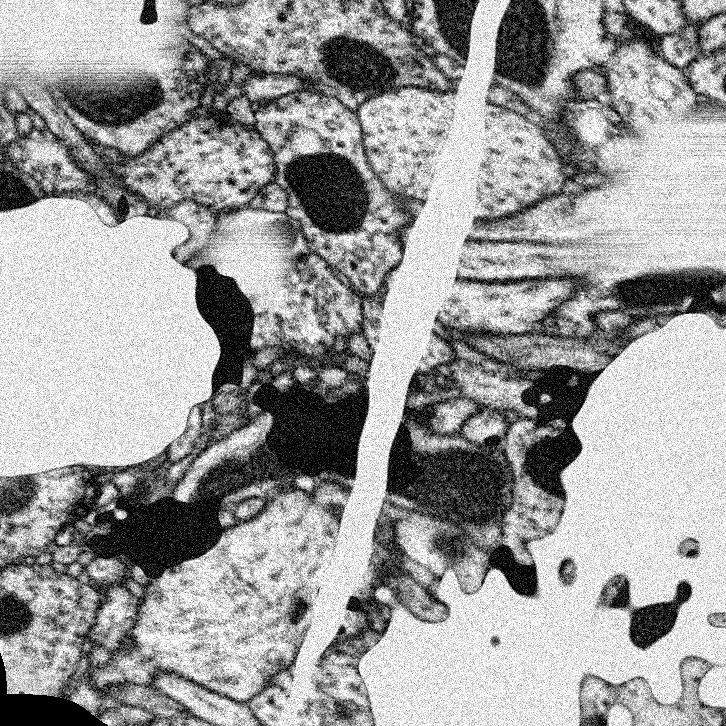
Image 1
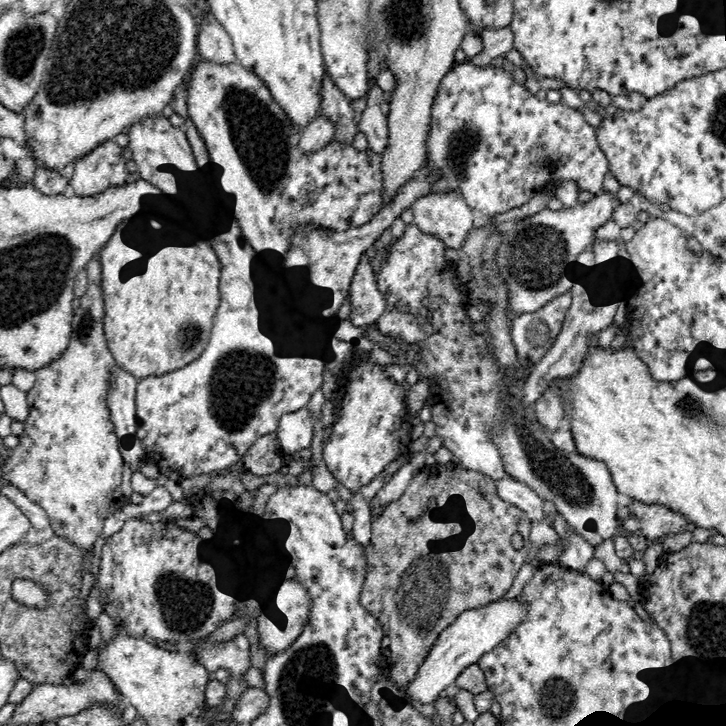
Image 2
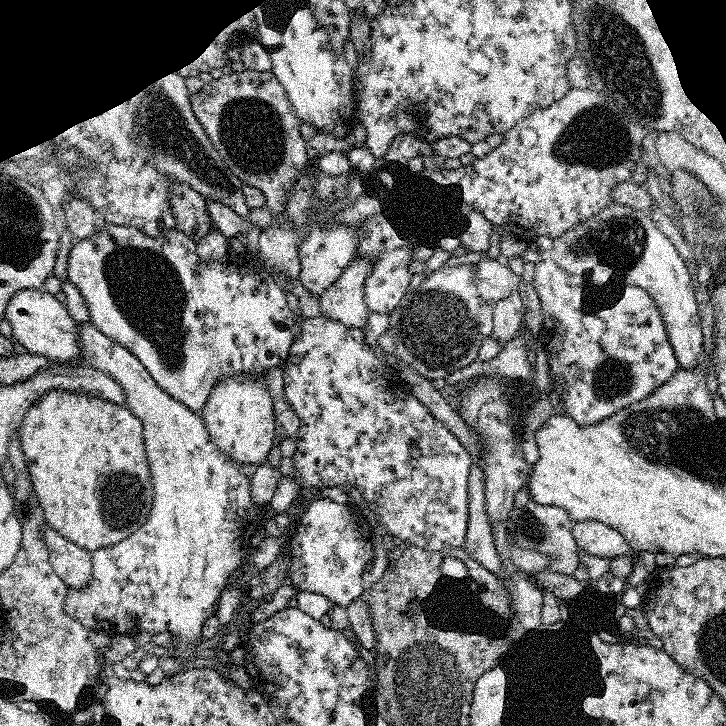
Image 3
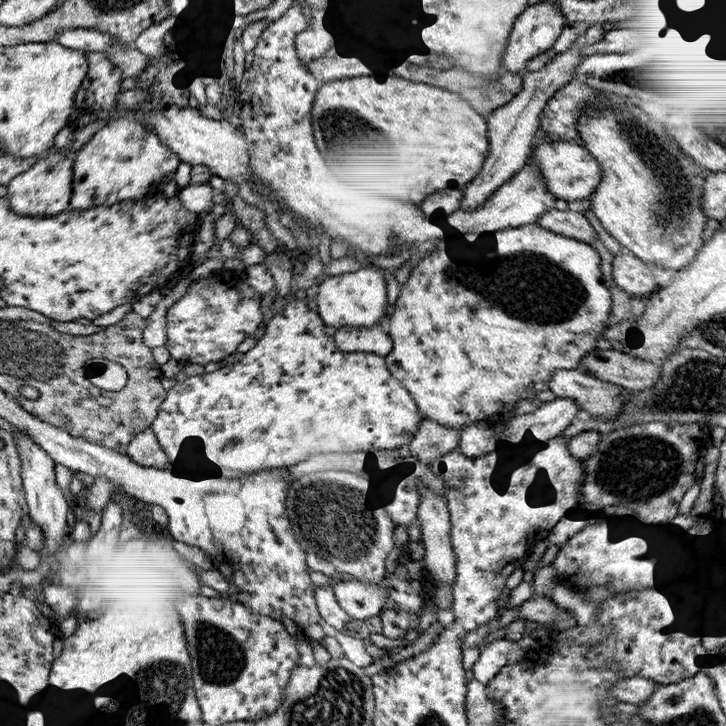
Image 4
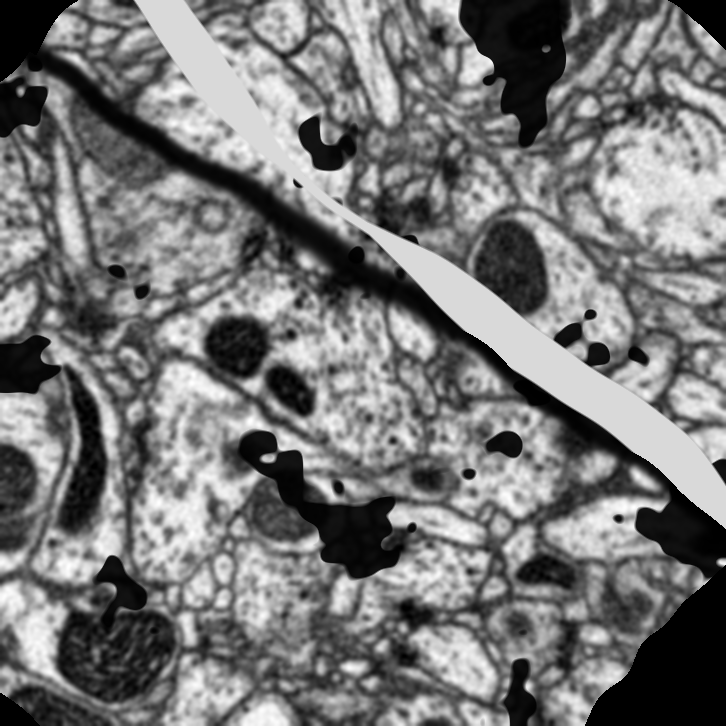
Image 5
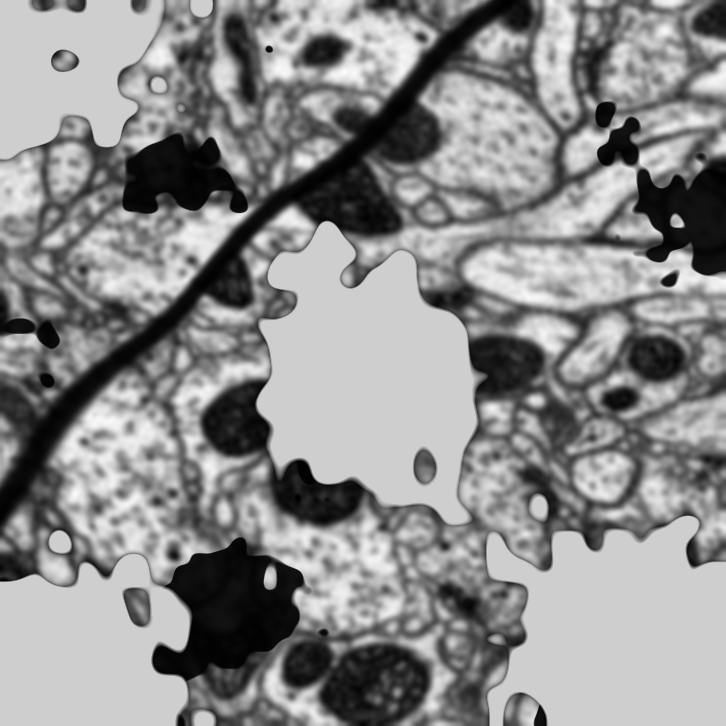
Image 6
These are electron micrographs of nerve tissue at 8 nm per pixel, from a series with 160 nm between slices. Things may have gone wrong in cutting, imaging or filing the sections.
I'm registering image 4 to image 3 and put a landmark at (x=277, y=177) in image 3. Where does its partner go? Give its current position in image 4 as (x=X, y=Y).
(x=587, y=470)

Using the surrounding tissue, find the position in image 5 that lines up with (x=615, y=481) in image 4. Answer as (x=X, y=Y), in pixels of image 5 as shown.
(x=499, y=622)

